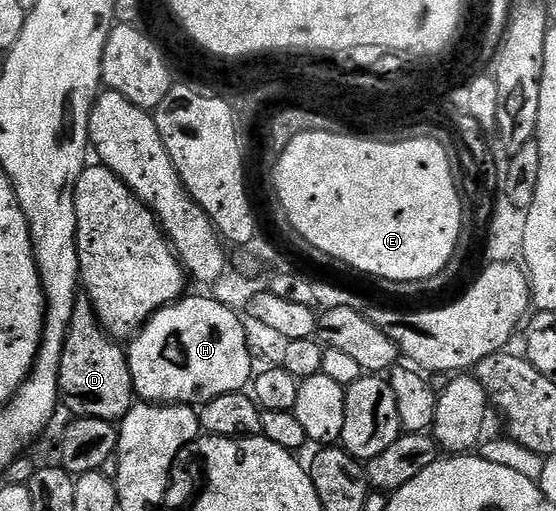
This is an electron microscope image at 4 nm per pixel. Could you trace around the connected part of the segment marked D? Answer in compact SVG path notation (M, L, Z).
M84 296L78 297L75 312L71 312L71 324L63 344L63 356L59 360L59 398L64 409L66 406L70 410L70 415L79 418L107 420L114 424L120 423L121 419L127 416L130 408L135 405L129 355L126 347L120 341L110 338L102 330L97 315L93 313L93 306Z

